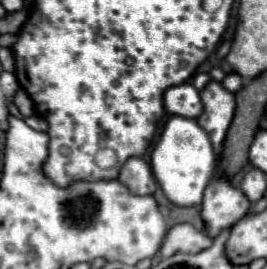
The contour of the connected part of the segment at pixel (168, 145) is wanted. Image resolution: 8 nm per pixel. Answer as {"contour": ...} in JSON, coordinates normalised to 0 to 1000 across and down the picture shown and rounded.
{"contour":[[[644,431],[569,558],[569,639],[614,706],[622,736],[667,766],[749,766],[764,706],[809,632],[809,572],[794,558],[779,498],[734,446],[689,431]]]}

